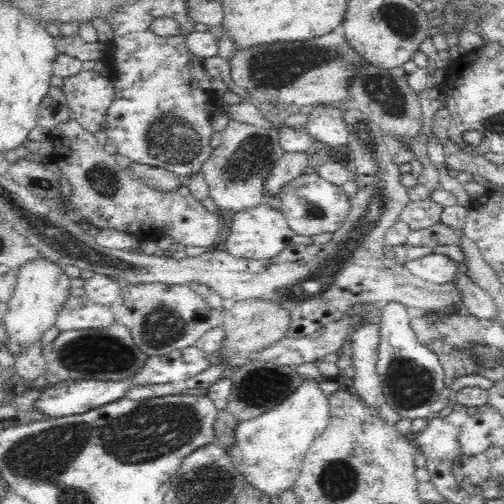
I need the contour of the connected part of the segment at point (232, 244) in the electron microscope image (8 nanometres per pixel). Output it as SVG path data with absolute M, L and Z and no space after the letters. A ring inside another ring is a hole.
M268 205L256 206L234 214L229 228L229 237L220 246L230 254L245 259L262 260L276 256L291 245L290 238L295 235L281 210L275 210Z

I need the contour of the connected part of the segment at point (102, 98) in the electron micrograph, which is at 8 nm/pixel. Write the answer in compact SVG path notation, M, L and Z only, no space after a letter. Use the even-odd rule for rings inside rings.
M82 70L71 78L64 79L61 89L66 95L70 119L80 123L92 134L104 130L103 124L115 97L112 79L96 70Z

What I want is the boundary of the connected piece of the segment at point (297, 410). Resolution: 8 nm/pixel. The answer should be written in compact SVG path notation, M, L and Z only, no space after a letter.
M305 378L292 394L266 414L242 421L236 426L236 442L226 449L226 455L231 458L238 473L244 475L244 483L256 490L260 490L266 496L279 496L280 493L291 490L298 479L304 460L304 454L308 452L308 446L324 433L330 422L330 402L328 396L320 389L319 379Z

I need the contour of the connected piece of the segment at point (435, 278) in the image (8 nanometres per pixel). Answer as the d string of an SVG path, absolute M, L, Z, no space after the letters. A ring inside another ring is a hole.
M430 253L415 260L407 260L404 265L417 278L436 284L453 282L455 274L458 273L458 262L437 253Z

